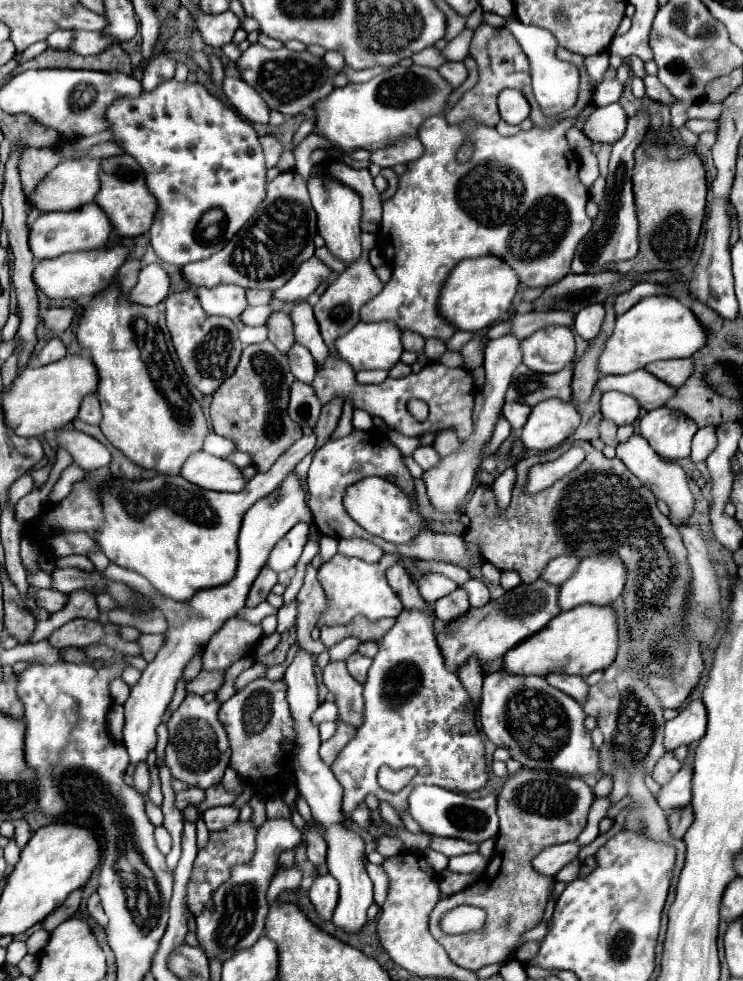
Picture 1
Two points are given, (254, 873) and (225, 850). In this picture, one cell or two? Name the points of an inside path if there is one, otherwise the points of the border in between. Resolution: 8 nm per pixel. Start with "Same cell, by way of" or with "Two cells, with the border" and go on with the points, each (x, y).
Two cells, with the border (215, 893), (216, 889), (221, 887), (221, 884), (228, 881), (234, 867), (249, 865), (252, 862), (257, 849), (256, 837), (258, 829)

